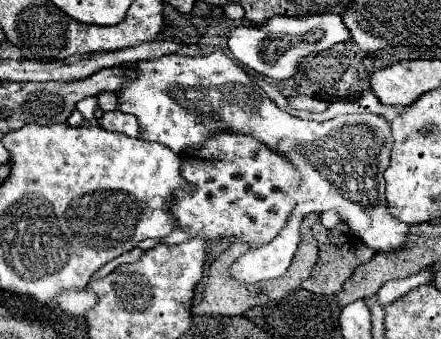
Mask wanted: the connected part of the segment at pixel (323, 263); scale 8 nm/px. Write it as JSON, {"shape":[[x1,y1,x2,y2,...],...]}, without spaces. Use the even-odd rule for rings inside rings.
{"shape":[[316,224,312,228,312,234,318,240,318,262,316,268,312,270,312,276,300,284,304,290,314,292,314,294,324,294,324,296,332,296,336,294,342,284,352,276,352,272,372,260,374,252,364,246,360,240,350,240,348,244,342,246,342,250,336,250,330,246,326,234,328,230,322,224]]}

